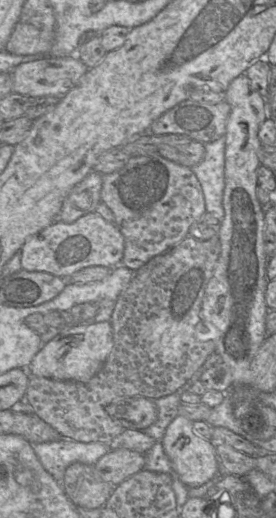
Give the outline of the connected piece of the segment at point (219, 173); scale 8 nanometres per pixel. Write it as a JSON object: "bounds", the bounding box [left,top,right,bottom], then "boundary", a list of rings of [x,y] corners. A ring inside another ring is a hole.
{"bounds":[190,137,225,222],"boundary":[[[225,137],[204,144],[204,149],[204,158],[190,169],[202,187],[206,212],[212,213],[221,222],[224,218],[222,201],[225,188]]]}

